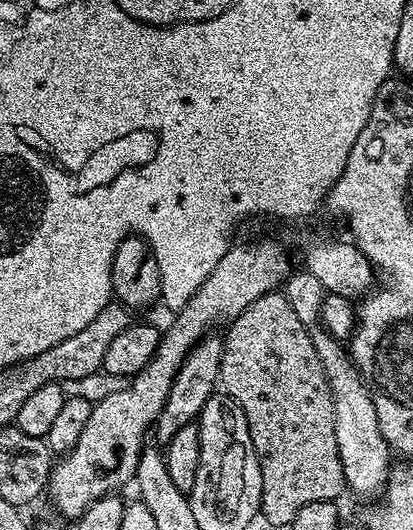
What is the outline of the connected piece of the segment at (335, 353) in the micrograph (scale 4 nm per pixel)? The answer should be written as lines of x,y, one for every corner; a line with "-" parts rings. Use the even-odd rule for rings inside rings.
308,271
300,272
290,272
285,280
283,292
287,303
291,303
291,311
295,311
299,323
303,323
303,327
309,330
311,343
315,343
315,355
319,355
319,363
323,363
323,371
333,400
335,443
339,443
339,459
343,463
346,486
350,490
354,489
361,497
373,497
377,492
378,496
386,488
389,480
391,450
383,439
383,431
379,431
379,415
375,415
375,403
346,346
319,324
326,294
323,283
319,283
319,279
315,279
315,275

